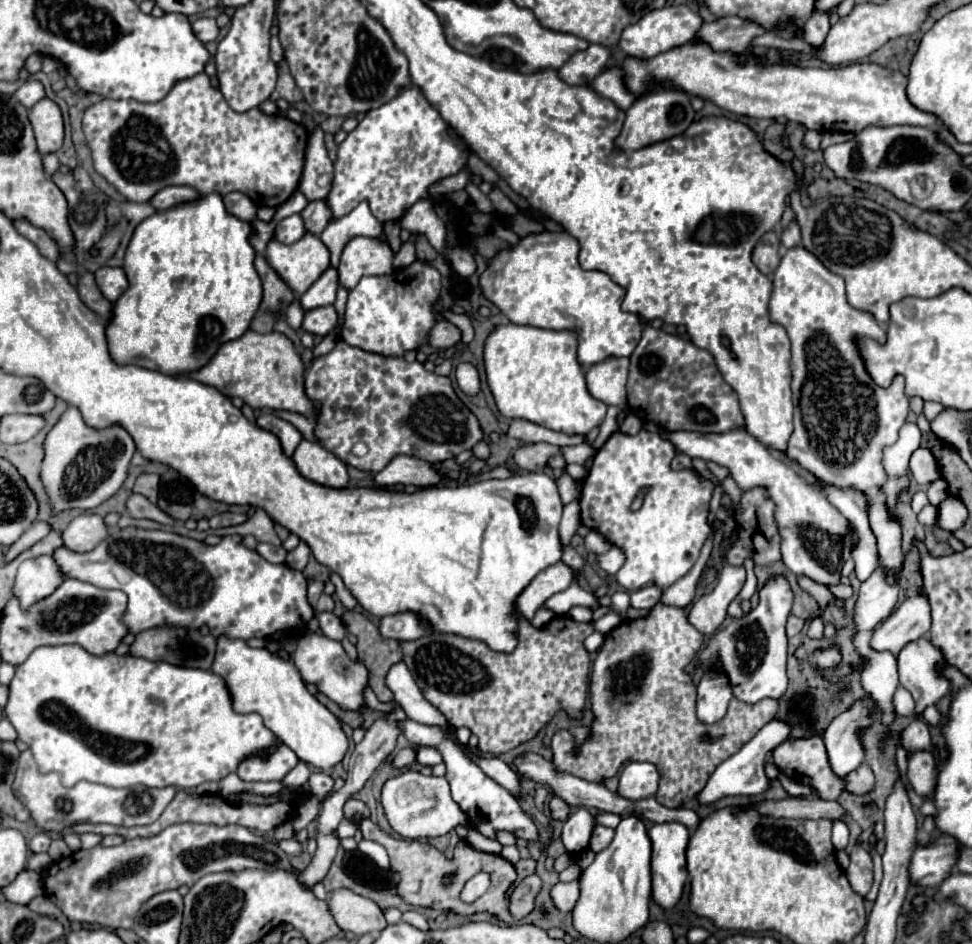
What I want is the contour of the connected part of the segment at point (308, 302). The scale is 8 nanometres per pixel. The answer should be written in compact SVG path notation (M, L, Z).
M327 269L301 297L299 297L299 305L303 311L311 311L323 305L331 305L335 301L335 293L337 293L337 271L335 269Z

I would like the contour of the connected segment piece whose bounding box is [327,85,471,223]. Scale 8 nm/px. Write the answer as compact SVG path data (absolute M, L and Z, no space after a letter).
M407 85L399 89L399 95L381 107L367 111L359 125L347 135L347 139L337 149L335 159L335 177L331 191L327 195L327 207L333 219L341 219L351 213L361 201L369 203L371 213L381 221L401 221L403 213L417 203L419 199L431 199L429 187L443 177L457 175L467 167L469 147L461 143L455 135L451 135L447 121L439 115L439 111L425 99L421 89L415 85Z

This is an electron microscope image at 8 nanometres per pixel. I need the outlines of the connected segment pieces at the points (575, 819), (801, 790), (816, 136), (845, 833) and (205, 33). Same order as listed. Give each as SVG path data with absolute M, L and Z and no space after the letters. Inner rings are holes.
M581 807L573 811L563 825L563 845L571 855L581 855L589 847L589 835L593 833L595 819L593 815Z
M779 773L779 777L777 777L777 779L781 781L783 789L785 789L791 797L805 797L805 795L809 795L809 793L811 793L811 787L801 785L801 783L795 783L793 779L789 779L789 777L787 777L787 775L783 775L783 773Z
M807 130L803 138L803 145L811 150L819 149L822 140L822 134L819 131Z
M843 821L833 823L833 845L835 849L845 849L849 843L849 829Z
M197 19L191 27L193 27L193 33L197 35L197 39L203 43L215 41L219 35L219 27L217 27L215 19Z

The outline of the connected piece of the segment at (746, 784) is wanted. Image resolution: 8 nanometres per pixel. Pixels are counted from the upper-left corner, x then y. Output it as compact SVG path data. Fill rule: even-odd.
M777 719L767 723L745 747L741 747L741 751L737 751L735 755L725 759L715 769L715 773L709 777L709 783L699 793L699 801L701 803L713 803L725 795L747 795L747 797L751 797L751 795L765 793L771 787L771 779L763 771L765 755L769 751L773 751L779 743L783 743L787 739L787 735L789 735L789 727L785 727L785 723L777 723Z

